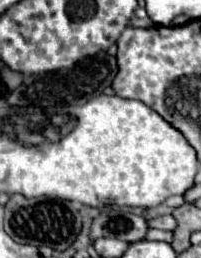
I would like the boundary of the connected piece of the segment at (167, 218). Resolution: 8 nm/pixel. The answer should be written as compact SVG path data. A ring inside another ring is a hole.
M163 215L163 217L157 217L157 219L151 219L149 221L149 227L155 227L155 229L169 229L173 231L177 227L177 221L173 215Z

